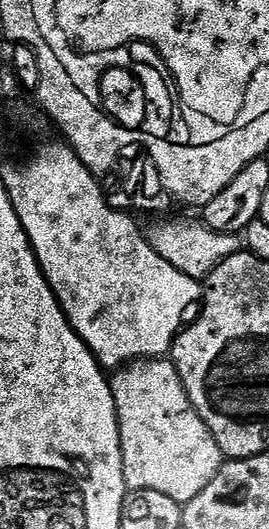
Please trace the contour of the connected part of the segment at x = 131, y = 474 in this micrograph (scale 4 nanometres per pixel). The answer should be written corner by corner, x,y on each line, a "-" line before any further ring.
172,359
134,360
132,364
126,364
114,371
111,383
121,435
126,489
159,490
159,494
167,494
167,498
175,498
175,502
182,505
191,502
191,498
195,498
195,494
205,489
211,478
215,478
223,463
223,457
211,430
207,430
203,418
199,418

